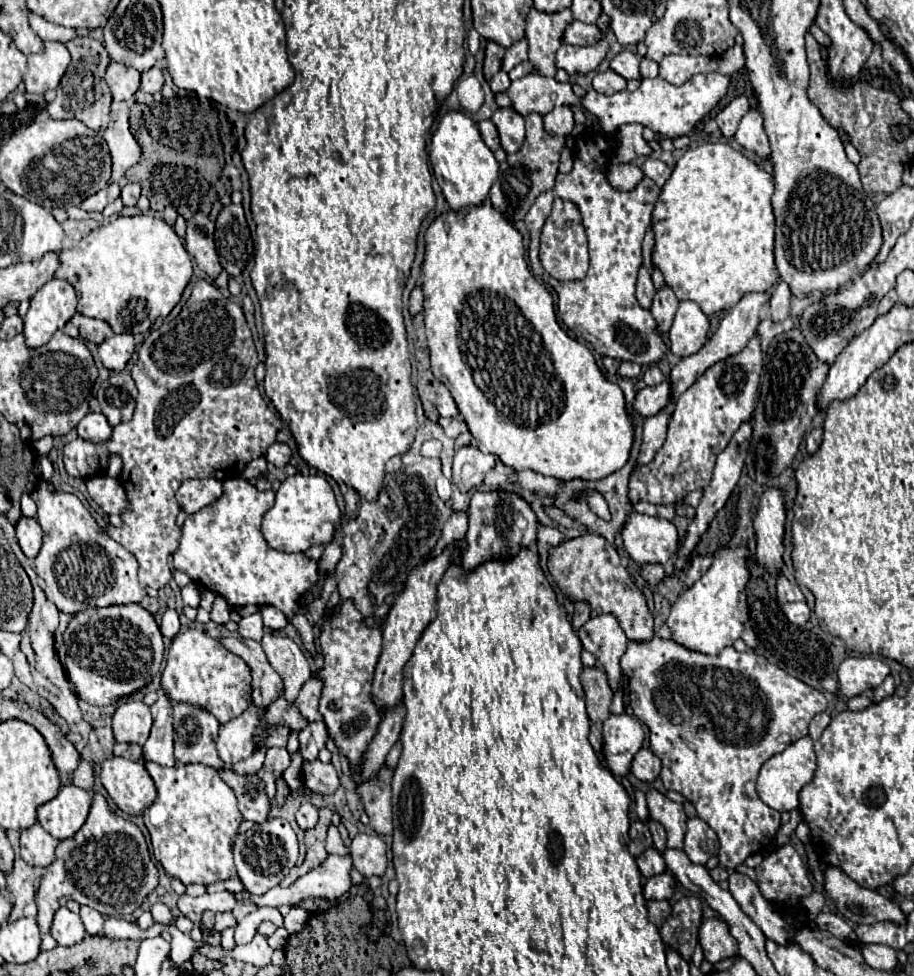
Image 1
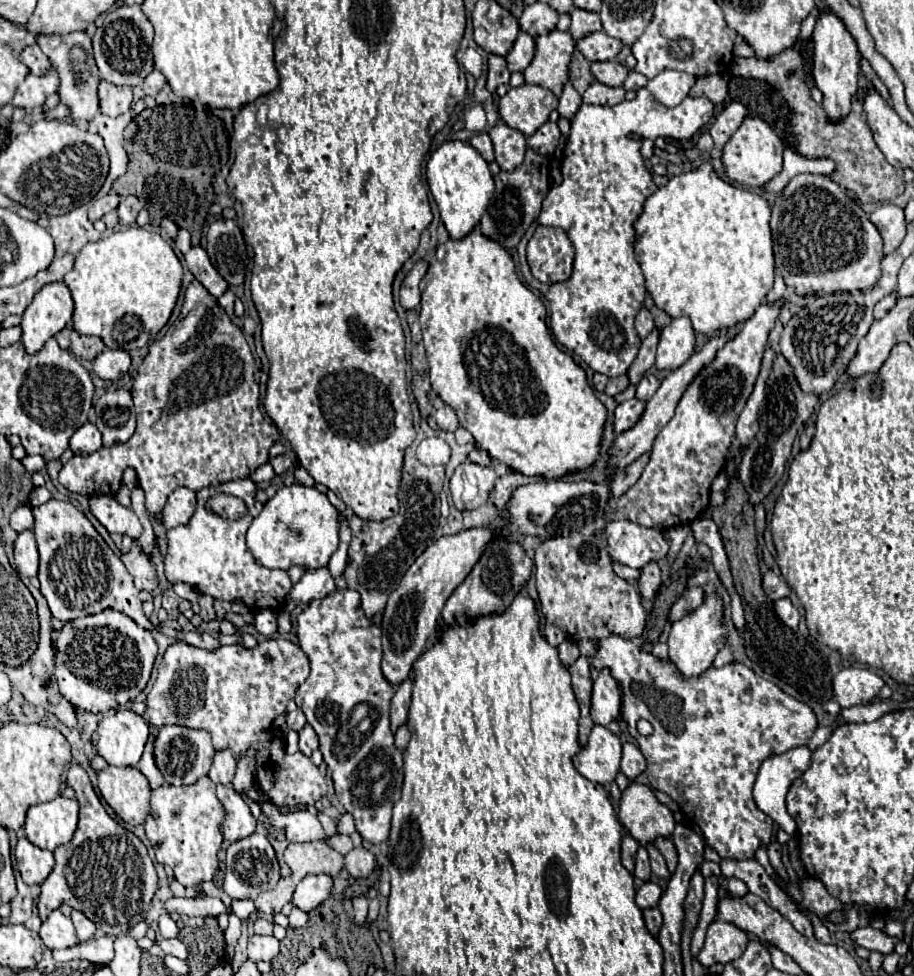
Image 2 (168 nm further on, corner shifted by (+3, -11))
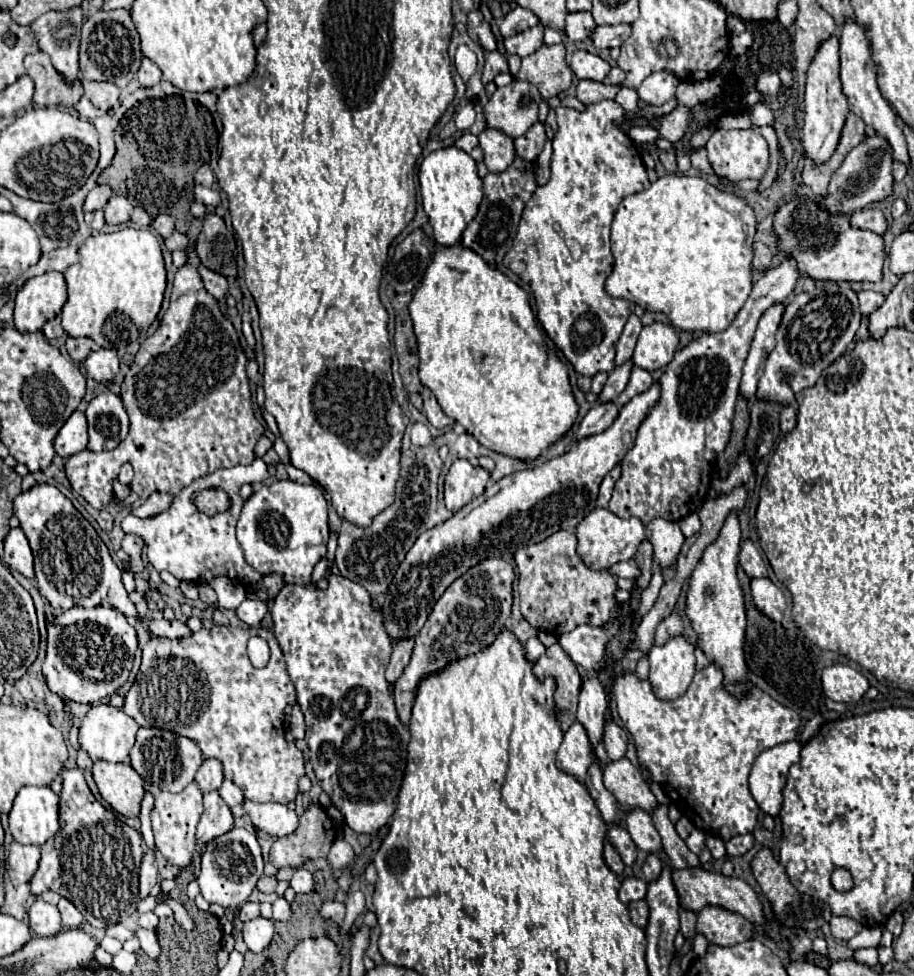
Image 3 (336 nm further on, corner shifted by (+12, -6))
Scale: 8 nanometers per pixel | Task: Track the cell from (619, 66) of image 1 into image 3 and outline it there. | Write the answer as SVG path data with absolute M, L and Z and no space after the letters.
M575 51L571 57L571 69L579 79L603 81L611 71L611 65L599 55L593 55L589 51Z

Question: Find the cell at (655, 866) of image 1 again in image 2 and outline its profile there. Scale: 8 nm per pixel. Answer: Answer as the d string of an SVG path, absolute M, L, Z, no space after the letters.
M640 846L638 852L636 852L636 870L634 870L634 876L648 882L650 880L650 860L648 860L648 852L646 852L646 846Z

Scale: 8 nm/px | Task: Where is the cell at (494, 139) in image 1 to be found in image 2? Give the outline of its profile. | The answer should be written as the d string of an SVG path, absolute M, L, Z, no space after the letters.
M480 132L480 134L476 134L472 140L470 140L470 144L482 154L482 158L486 160L486 162L492 162L494 160L494 148L492 148L492 140L490 140L490 136L486 134L486 132Z

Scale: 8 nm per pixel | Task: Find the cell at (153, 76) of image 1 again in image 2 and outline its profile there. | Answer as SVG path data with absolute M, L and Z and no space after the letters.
M152 70L146 78L144 78L144 94L148 94L148 96L156 96L160 90L162 90L162 86L166 84L166 78L164 78L164 74L160 74L158 70Z

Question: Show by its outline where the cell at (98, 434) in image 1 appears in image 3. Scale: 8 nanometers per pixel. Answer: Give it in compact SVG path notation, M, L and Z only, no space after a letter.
M75 411L55 437L55 451L61 457L71 457L87 449L87 419L81 411Z

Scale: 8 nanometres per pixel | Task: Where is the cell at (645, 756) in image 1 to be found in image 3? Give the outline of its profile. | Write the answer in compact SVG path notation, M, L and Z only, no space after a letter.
M613 721L605 723L605 747L611 761L619 761L625 757L627 751L627 733Z

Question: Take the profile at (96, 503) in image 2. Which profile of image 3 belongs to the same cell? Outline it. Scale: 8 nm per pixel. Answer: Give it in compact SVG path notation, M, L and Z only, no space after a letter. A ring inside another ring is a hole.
M255 459L251 465L239 465L239 467L229 467L229 469L219 469L207 477L195 479L191 485L187 485L173 501L173 505L149 519L139 519L133 515L127 515L121 523L125 533L133 533L145 539L147 545L147 559L157 571L169 571L173 577L179 581L189 581L195 585L205 585L211 579L223 575L229 577L235 583L241 583L245 589L251 589L257 581L263 579L263 575L251 565L247 565L243 557L243 549L239 541L235 539L235 525L239 519L239 513L243 509L245 499L239 495L239 489L243 483L249 481L263 481L267 479L267 465L263 459ZM207 487L219 487L225 489L233 501L231 509L227 513L219 513L213 517L207 517L193 505L193 493L199 489Z

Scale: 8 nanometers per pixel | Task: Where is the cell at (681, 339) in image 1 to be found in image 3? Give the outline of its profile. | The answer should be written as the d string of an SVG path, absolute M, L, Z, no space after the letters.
M653 323L643 327L637 347L633 353L633 363L645 371L657 371L671 363L679 347L677 329L671 323Z

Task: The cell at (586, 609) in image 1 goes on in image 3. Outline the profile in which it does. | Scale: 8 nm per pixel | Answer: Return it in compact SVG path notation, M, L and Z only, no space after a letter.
M521 619L515 627L513 627L513 633L515 633L515 637L519 639L519 641L527 641L527 639L531 639L531 637L537 637L539 635L539 629L535 629L535 627L531 627L525 619Z

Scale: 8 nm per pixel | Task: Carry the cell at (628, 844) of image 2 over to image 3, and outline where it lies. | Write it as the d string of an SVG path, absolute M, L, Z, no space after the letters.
M605 841L605 851L603 851L603 857L605 857L605 863L609 865L609 869L611 869L611 871L615 871L617 875L621 875L621 873L623 873L625 865L623 865L623 861L621 861L619 853L615 853L615 847L613 847L609 841Z

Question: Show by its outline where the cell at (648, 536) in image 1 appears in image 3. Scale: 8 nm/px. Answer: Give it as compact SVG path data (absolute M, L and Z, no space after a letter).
M595 507L579 525L577 525L577 551L581 559L593 569L609 569L619 561L627 561L635 555L639 543L647 539L645 525L637 517L619 519L615 513L603 507Z

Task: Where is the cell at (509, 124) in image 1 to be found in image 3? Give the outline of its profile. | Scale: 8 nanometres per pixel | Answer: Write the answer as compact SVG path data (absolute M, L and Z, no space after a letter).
M487 127L479 133L479 143L485 155L485 165L491 173L501 173L511 165L515 157L515 145L509 135L499 129Z

